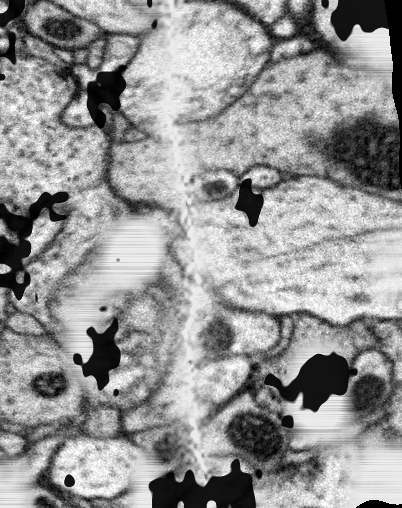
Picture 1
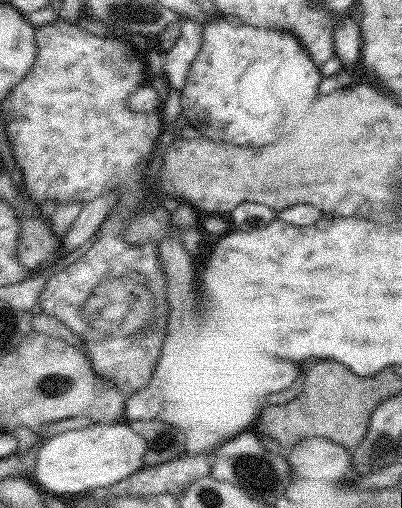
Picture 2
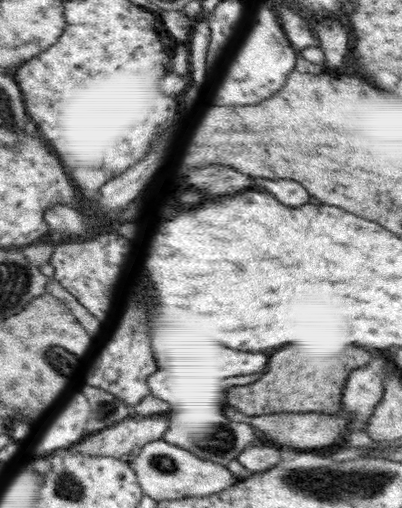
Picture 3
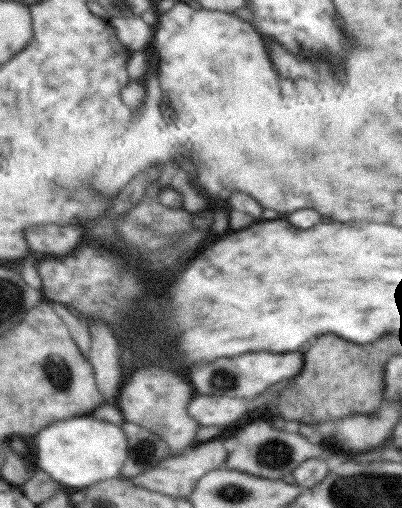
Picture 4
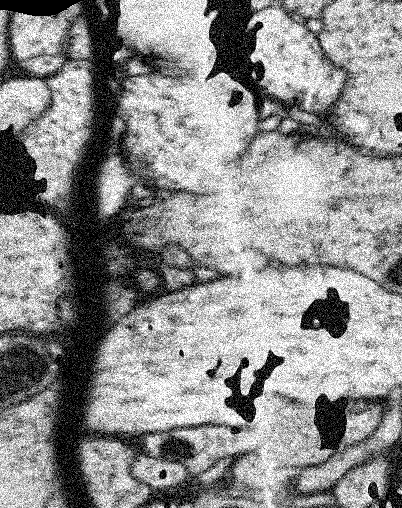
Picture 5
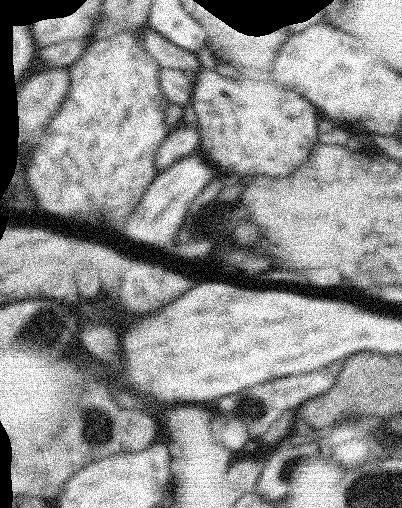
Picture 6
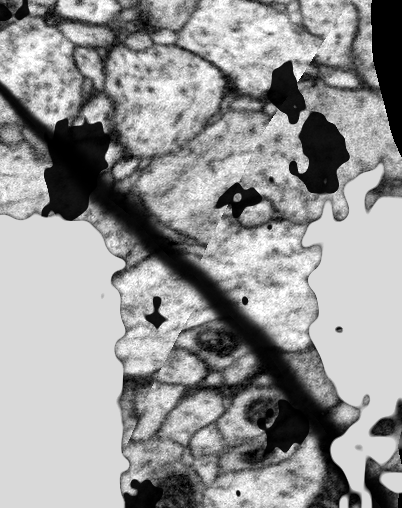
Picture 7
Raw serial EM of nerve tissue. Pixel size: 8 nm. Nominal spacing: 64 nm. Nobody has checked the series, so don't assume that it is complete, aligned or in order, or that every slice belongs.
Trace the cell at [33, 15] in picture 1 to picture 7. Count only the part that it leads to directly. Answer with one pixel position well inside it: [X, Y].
[80, 34]

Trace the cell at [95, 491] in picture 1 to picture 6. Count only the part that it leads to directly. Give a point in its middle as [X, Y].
[112, 493]

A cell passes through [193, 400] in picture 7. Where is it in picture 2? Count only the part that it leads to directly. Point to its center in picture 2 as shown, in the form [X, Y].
[174, 479]

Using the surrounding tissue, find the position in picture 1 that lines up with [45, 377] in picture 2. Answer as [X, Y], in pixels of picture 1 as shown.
[35, 378]

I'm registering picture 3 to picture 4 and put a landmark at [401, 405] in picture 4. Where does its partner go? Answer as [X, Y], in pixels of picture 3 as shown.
[369, 405]

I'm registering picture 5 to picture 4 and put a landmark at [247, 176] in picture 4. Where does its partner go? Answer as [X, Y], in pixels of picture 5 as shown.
[190, 239]

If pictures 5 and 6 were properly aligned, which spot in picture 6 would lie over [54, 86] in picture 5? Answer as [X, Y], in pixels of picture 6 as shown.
[74, 76]

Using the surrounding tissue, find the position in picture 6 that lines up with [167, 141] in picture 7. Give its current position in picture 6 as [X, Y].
[271, 158]

